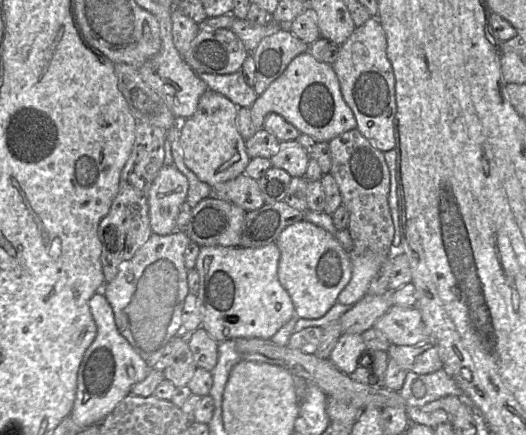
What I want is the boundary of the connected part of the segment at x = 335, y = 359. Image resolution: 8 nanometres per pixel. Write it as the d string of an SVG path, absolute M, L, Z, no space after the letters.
M342 333L330 353L329 360L344 374L352 374L365 351L366 345L361 334Z

